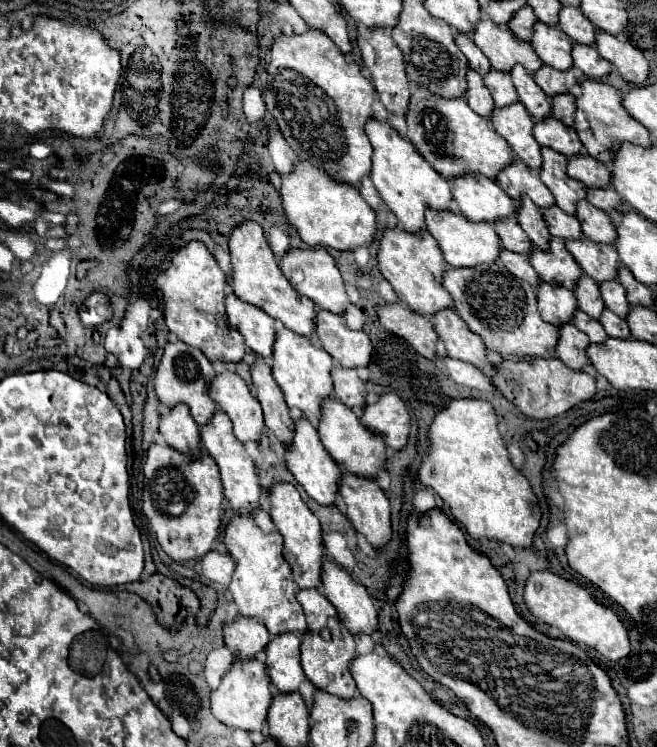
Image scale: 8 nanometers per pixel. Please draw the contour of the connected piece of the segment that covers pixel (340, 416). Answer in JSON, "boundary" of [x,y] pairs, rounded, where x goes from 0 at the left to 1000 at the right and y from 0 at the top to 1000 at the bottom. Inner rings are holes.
{"boundary":[[[496,531],[487,542],[487,561],[484,561],[484,582],[496,604],[505,609],[505,614],[521,622],[530,633],[539,636],[557,636],[557,639],[572,639],[575,628],[588,620],[588,596],[581,585],[575,585],[569,577],[557,574],[542,553],[521,542],[511,531]]]}

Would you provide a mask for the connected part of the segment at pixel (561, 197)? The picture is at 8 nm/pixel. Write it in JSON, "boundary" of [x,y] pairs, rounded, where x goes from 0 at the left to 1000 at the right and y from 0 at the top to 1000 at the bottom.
{"boundary":[[[825,197],[825,224],[822,224],[822,240],[828,248],[840,256],[846,274],[874,288],[877,269],[892,264],[892,248],[886,242],[877,242],[865,237],[861,232],[861,210],[843,199]]]}

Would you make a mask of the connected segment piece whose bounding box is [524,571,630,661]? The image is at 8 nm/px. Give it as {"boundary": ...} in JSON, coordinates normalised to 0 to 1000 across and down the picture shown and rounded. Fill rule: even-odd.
{"boundary":[[[816,764],[801,778],[798,807],[807,821],[825,834],[849,839],[868,858],[904,866],[913,877],[932,885],[941,885],[959,874],[956,845],[941,829],[941,823],[932,815],[916,813],[916,809],[898,797],[898,791],[883,786],[880,780],[861,778],[840,764]]]}

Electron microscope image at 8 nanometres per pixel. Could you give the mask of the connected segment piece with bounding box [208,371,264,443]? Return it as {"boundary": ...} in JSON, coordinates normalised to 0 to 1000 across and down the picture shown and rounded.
{"boundary":[[[353,497],[332,499],[320,510],[317,526],[326,539],[353,561],[356,582],[368,593],[396,588],[396,582],[402,580],[399,548],[365,502]]]}

